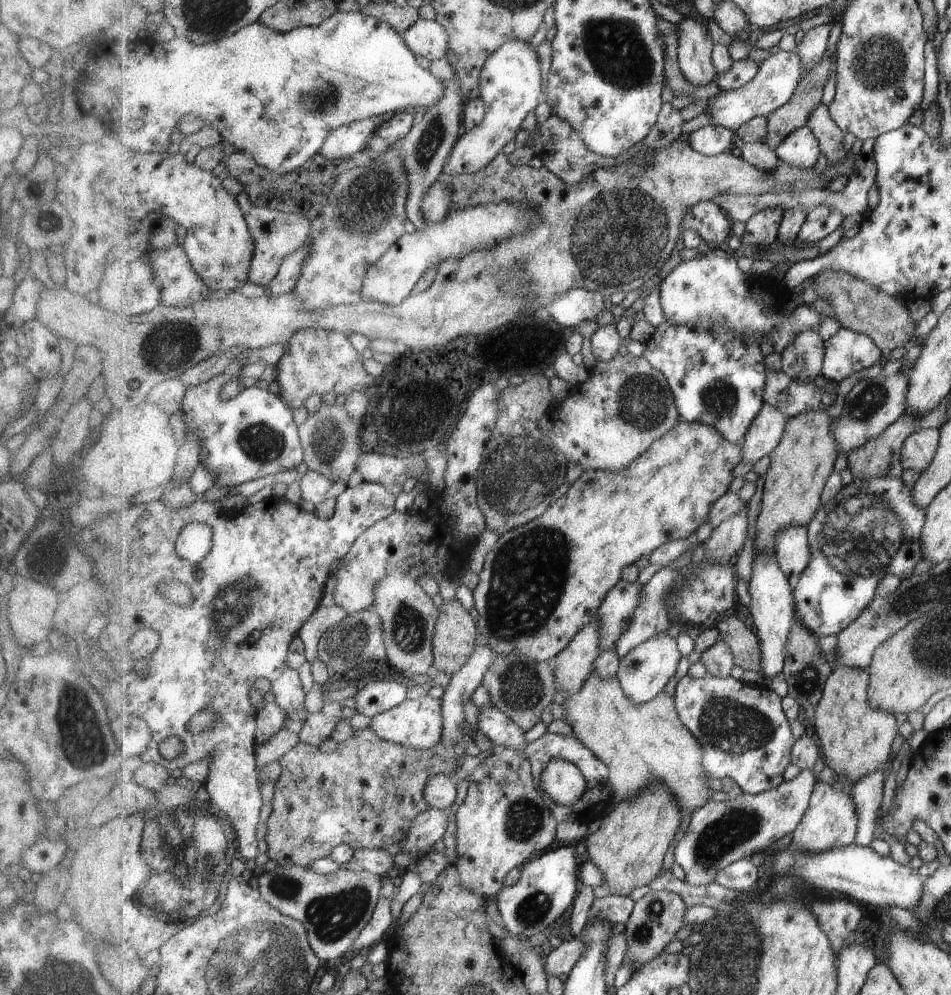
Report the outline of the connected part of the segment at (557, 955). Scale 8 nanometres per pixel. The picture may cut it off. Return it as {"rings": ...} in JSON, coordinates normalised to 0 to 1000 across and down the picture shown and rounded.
{"rings":[[[611,942],[590,948],[573,963],[572,973],[577,980],[584,982],[590,981],[590,979],[598,980],[613,962],[615,955]]]}

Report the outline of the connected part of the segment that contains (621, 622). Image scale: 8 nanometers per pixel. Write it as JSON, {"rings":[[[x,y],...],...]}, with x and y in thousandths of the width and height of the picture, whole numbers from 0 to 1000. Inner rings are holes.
{"rings":[[[653,583],[630,611],[631,652],[647,652],[655,635],[662,631],[668,613],[674,606],[677,588]]]}

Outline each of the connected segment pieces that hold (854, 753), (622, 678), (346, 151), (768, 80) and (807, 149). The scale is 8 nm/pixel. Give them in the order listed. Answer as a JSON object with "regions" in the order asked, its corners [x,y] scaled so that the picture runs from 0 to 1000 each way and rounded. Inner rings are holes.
{"regions":[[[[878,667],[877,675],[872,679],[868,687],[865,703],[858,713],[858,743],[863,749],[868,768],[876,772],[880,778],[890,777],[894,790],[904,786],[910,780],[933,770],[933,764],[937,762],[937,748],[945,739],[944,721],[937,716],[919,712],[914,705],[915,677],[910,672]]],[[[701,635],[687,639],[652,664],[652,673],[649,679],[655,694],[670,707],[688,705],[699,693],[703,683],[711,680],[714,667],[718,661],[718,657],[712,651],[712,643],[708,639],[703,639]]],[[[392,118],[362,126],[346,137],[336,155],[345,161],[368,159],[388,147],[400,127]]],[[[819,51],[803,59],[798,66],[798,75],[790,83],[771,91],[759,91],[753,98],[746,101],[744,114],[752,126],[775,132],[792,119],[808,119],[834,98],[848,74],[844,60],[838,51]]],[[[850,126],[828,137],[815,151],[821,162],[851,170],[859,165],[864,154],[861,141]]]]}

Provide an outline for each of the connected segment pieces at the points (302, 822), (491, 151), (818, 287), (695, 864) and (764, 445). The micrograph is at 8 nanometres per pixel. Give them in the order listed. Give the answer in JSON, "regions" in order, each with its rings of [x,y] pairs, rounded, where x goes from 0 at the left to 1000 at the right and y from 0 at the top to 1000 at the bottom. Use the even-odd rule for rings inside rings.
{"regions":[[[[389,731],[375,734],[362,746],[358,746],[353,754],[347,758],[338,756],[338,752],[322,747],[315,747],[293,765],[297,771],[297,778],[289,789],[288,803],[285,806],[288,813],[286,814],[286,818],[281,826],[282,838],[280,839],[280,846],[282,848],[282,861],[290,864],[291,868],[297,869],[298,871],[304,871],[307,869],[326,871],[331,865],[346,861],[346,858],[350,856],[350,852],[356,850],[356,848],[364,847],[371,854],[375,854],[404,853],[407,852],[407,850],[411,850],[411,848],[422,847],[427,841],[426,838],[432,834],[434,824],[441,820],[441,817],[448,816],[453,812],[446,798],[448,796],[450,785],[458,779],[478,779],[484,772],[484,765],[490,759],[491,752],[489,752],[488,746],[478,749],[468,749],[466,746],[462,746],[457,751],[451,753],[434,753],[433,751],[426,751],[422,748],[405,745]]],[[[543,39],[525,48],[509,65],[506,74],[505,98],[511,106],[510,120],[497,130],[487,131],[487,136],[478,145],[473,160],[470,163],[467,173],[478,178],[489,175],[501,175],[508,169],[511,169],[521,159],[528,153],[529,149],[537,143],[542,142],[542,137],[546,135],[550,121],[567,107],[574,102],[574,94],[571,93],[571,74],[569,74],[569,60],[565,50],[559,46],[558,42]]],[[[876,269],[865,271],[859,278],[851,280],[849,285],[853,285],[859,294],[859,299],[873,306],[878,320],[885,329],[914,338],[927,351],[931,362],[935,361],[935,356],[941,350],[950,349],[954,352],[956,346],[959,347],[963,325],[958,320],[953,303],[928,294],[912,281]],[[956,340],[959,340],[958,344]]],[[[854,773],[844,774],[832,785],[823,786],[818,792],[798,799],[782,797],[773,803],[764,802],[760,806],[746,806],[737,813],[729,816],[720,840],[708,854],[711,866],[721,878],[720,885],[730,890],[749,888],[753,885],[755,877],[764,870],[780,863],[792,863],[792,860],[809,855],[809,852],[817,844],[821,844],[823,840],[828,840],[831,836],[836,838],[840,828],[843,828],[849,812],[852,812],[852,805],[860,786],[861,782],[857,782]]],[[[804,405],[801,414],[794,420],[785,434],[782,446],[781,464],[798,464],[819,449],[826,434],[830,420],[819,410]]]]}

